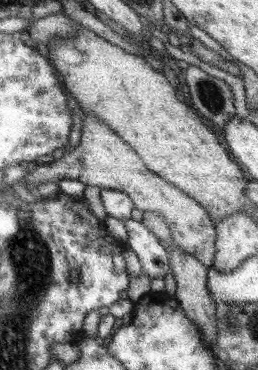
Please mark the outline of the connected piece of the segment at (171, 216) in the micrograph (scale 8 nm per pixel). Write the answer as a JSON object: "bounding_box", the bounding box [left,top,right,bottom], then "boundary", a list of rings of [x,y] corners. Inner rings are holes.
{"bounding_box":[18,112,218,268],"boundary":[[[84,112],[80,143],[76,147],[67,147],[64,155],[52,160],[34,171],[26,173],[18,184],[44,184],[61,180],[78,180],[84,185],[99,186],[101,189],[116,190],[126,194],[136,209],[154,212],[163,217],[171,231],[170,241],[184,249],[186,253],[198,258],[202,264],[210,268],[214,265],[217,252],[218,233],[215,222],[211,220],[205,208],[193,200],[189,194],[182,192],[176,185],[170,184],[164,177],[158,176],[142,160],[137,151],[108,124],[94,118],[94,114]]]}

